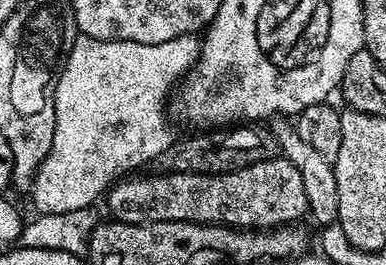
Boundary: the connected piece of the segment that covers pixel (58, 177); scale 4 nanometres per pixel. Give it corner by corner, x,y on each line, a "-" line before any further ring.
190,34
161,44
76,37
63,71
55,80
53,148
49,148
49,154
41,160
31,181
29,197
39,214
77,212
77,208
94,207
95,201
106,195
112,183
128,172
142,171
139,169
146,162
154,163
161,152
169,148
173,134
163,105
167,102
167,93
170,90
172,93
173,87
198,58
200,45
200,39

